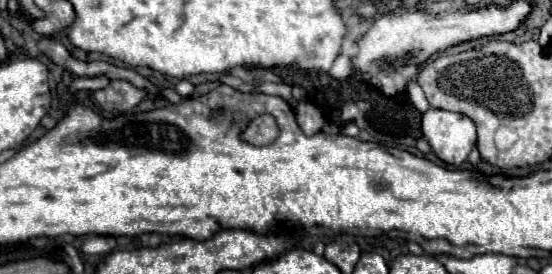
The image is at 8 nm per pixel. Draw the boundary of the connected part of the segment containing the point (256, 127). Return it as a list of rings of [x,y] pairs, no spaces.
[[[260,114],[254,120],[250,120],[246,130],[240,134],[240,138],[246,140],[248,144],[264,146],[264,144],[272,144],[278,138],[278,134],[280,128],[276,124],[276,118],[270,114]]]

